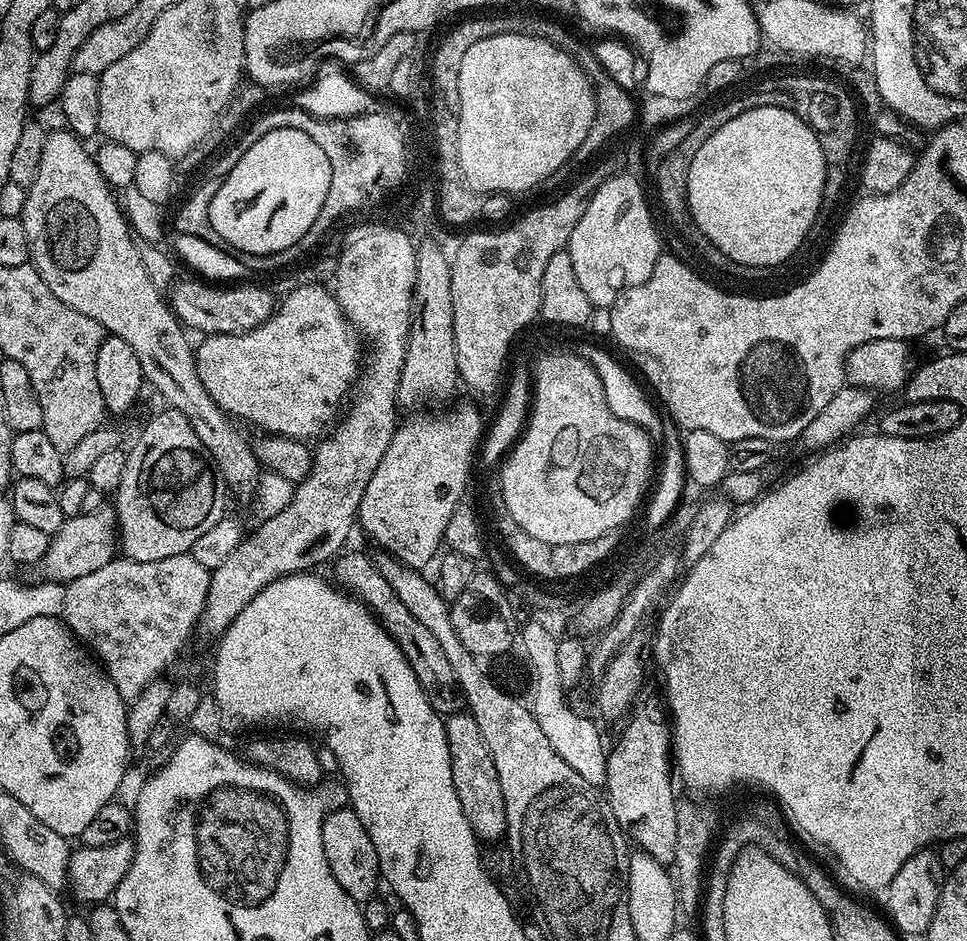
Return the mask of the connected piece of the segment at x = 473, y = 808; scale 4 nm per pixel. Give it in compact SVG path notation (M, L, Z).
M459 710L449 715L444 720L444 730L446 732L446 742L450 746L450 770L452 771L452 777L454 778L454 790L458 794L458 802L462 802L462 814L466 814L466 822L470 822L470 826L474 830L477 841L485 842L484 840L492 840L488 842L496 842L496 840L507 833L508 827L506 826L506 806L504 805L504 799L502 798L502 782L498 782L498 770L494 770L494 758L490 758L490 750L486 750L486 742L482 738L482 730L478 730L478 722L474 722L474 718L467 711Z

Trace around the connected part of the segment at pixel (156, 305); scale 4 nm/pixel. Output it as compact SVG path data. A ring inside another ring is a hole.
M61 130L49 131L46 146L42 150L42 164L38 166L38 178L28 189L26 206L22 217L26 226L26 238L30 246L30 260L40 279L52 293L54 298L66 302L78 314L86 314L86 318L94 318L105 333L130 342L134 354L138 354L138 362L144 371L145 381L156 387L156 392L179 414L192 425L196 435L196 443L201 449L209 452L215 471L219 472L221 481L232 487L232 492L240 496L253 487L254 481L261 473L262 465L256 458L256 449L235 428L233 417L223 412L210 398L206 386L202 386L202 378L198 378L196 369L196 353L193 345L188 345L185 329L176 318L167 303L160 301L162 292L155 288L147 277L146 269L139 257L139 247L134 239L132 228L125 219L125 213L119 199L114 197L113 189L102 178L93 153L84 149L85 141L73 132Z

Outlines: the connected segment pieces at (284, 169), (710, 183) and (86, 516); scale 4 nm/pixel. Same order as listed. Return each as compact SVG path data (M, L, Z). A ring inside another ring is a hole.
M283 128L270 130L266 138L258 138L242 158L238 158L238 166L223 177L223 183L210 203L209 224L218 230L221 241L229 249L250 254L274 254L294 246L314 226L314 220L330 190L330 158L322 151L322 146L310 138L310 134L302 134L302 130Z
M767 102L760 108L746 110L744 114L739 114L736 118L731 118L724 126L718 127L710 134L706 142L699 147L690 162L688 174L688 209L690 216L696 219L695 226L698 232L708 240L709 245L717 248L724 256L729 256L736 264L745 264L748 268L776 268L779 264L784 264L800 248L800 243L808 236L808 231L812 228L812 223L816 220L816 215L820 212L820 203L824 200L826 189L824 187L825 167L822 156L822 149L818 138L812 132L812 127L807 123L803 115L795 116L788 108L779 108L773 102Z
M105 506L93 512L81 512L78 516L69 516L56 535L48 541L46 554L41 558L39 567L44 568L44 580L67 582L82 578L82 574L91 574L106 566L118 552L118 525L115 507Z

